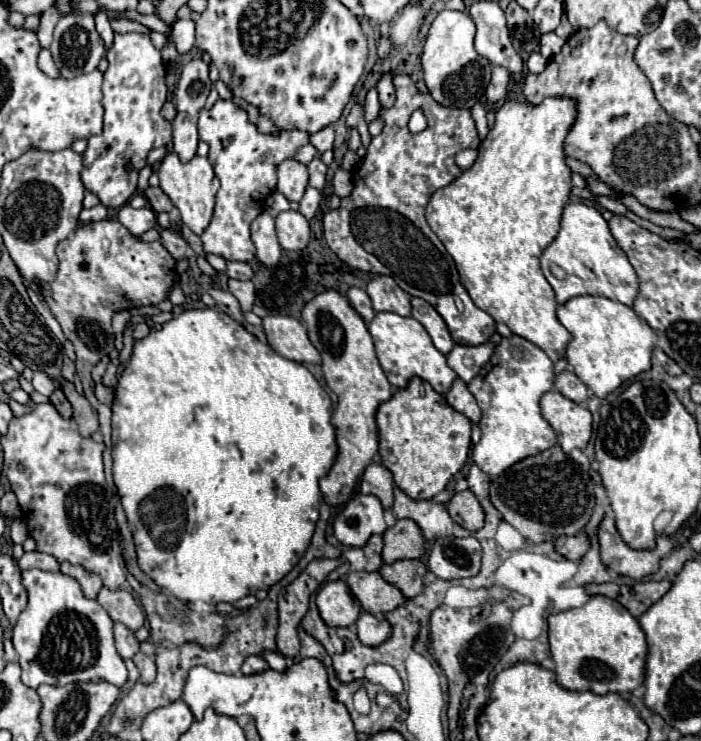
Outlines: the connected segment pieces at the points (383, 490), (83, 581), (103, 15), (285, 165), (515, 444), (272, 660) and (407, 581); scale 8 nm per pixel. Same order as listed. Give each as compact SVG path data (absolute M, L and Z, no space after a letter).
M369 464L361 476L359 490L365 494L373 494L381 500L383 508L391 508L393 504L393 474L383 464Z
M63 562L63 564L61 564L61 572L67 574L67 576L73 576L73 578L81 584L81 590L83 590L83 594L85 594L87 598L95 598L95 596L99 594L101 586L103 586L103 582L101 582L101 578L99 578L97 574L87 572L87 570L81 568L81 566L71 566L69 562Z
M99 6L99 10L93 14L93 18L95 18L95 28L97 28L97 32L99 32L99 36L101 36L103 44L105 44L105 50L109 50L109 48L113 46L115 32L113 32L113 28L111 28L111 24L109 24L107 8L105 8L105 6Z
M285 160L279 164L277 168L277 190L287 196L289 200L299 202L301 196L305 194L305 188L309 184L309 174L307 174L307 166L297 162L297 160Z
M513 334L501 338L495 346L489 366L469 382L471 394L483 412L479 422L481 440L473 448L473 462L489 476L497 476L517 460L539 454L557 444L557 434L541 416L539 400L553 388L553 362L549 356L529 340Z
M263 652L261 654L263 656L263 660L273 668L273 670L277 670L277 672L285 672L285 668L287 668L287 660L281 656L281 654L277 654L277 652Z
M397 560L393 564L383 564L379 572L389 584L397 586L407 598L413 598L423 590L427 568L421 560Z

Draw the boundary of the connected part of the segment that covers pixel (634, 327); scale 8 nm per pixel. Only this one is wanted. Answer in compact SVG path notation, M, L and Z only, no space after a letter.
M577 296L557 310L559 322L573 336L567 344L565 360L595 396L605 398L629 378L651 368L655 332L633 312L633 308L599 296Z

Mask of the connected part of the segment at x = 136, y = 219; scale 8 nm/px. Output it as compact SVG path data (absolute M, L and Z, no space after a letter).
M125 204L125 206L119 208L117 218L119 218L119 222L121 222L133 236L143 234L143 232L155 228L155 224L157 224L155 212L153 212L149 206L141 208L141 210L135 210L133 206Z

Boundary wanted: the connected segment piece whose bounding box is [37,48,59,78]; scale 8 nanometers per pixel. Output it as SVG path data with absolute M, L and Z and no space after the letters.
M41 48L39 56L37 56L37 62L39 62L39 68L41 68L47 76L51 76L51 78L57 78L57 76L59 76L59 72L57 72L57 68L55 68L55 64L53 64L51 52L49 52L47 48Z

